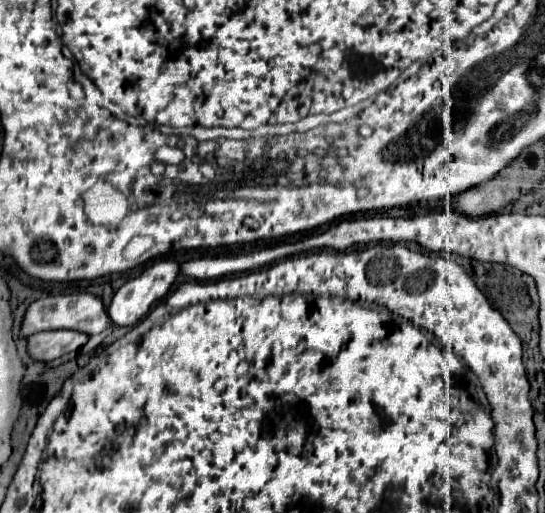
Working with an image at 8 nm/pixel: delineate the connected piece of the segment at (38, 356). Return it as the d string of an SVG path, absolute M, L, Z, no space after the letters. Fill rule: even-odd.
M41 331L27 339L27 353L33 361L49 363L65 353L77 351L87 339L89 337L79 331Z

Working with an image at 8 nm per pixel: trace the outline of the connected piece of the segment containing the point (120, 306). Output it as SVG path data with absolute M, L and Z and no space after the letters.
M155 261L141 275L123 283L109 305L109 317L117 325L135 325L145 317L153 303L161 301L175 279L179 277L179 265L175 261Z

